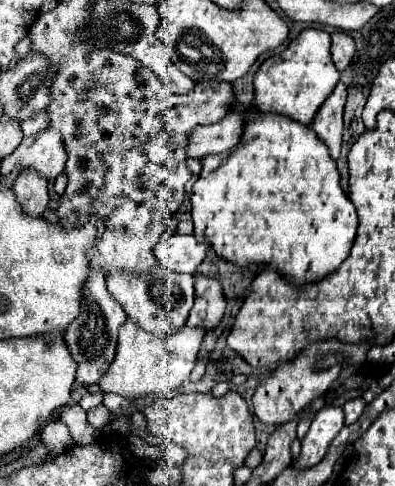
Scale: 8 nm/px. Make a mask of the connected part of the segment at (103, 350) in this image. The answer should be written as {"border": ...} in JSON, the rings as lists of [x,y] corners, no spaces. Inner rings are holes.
{"border":[[[93,270],[89,274],[89,282],[87,282],[87,288],[83,294],[81,314],[73,320],[73,326],[69,326],[69,330],[65,332],[65,344],[67,344],[73,360],[77,362],[75,380],[79,384],[83,384],[83,386],[97,384],[99,378],[107,372],[109,364],[115,358],[117,330],[125,320],[127,320],[125,312],[121,310],[121,306],[117,306],[117,302],[113,302],[113,296],[107,292],[105,276],[101,274],[101,270]]]}

